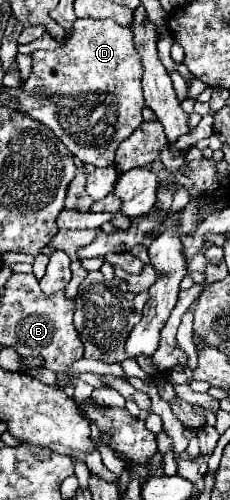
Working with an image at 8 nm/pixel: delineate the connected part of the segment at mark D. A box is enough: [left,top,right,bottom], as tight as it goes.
[19,20,145,168]

